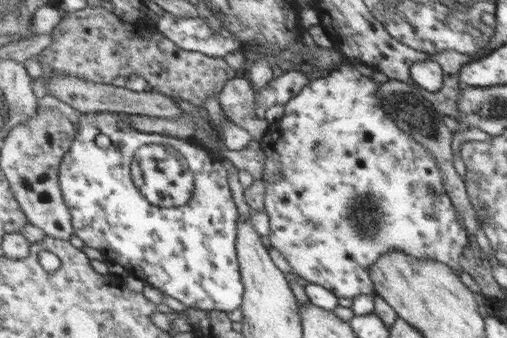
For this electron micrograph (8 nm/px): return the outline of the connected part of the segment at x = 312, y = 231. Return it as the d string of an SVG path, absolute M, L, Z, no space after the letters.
M348 65L338 66L333 72L324 78L316 78L311 81L296 97L293 97L284 105L284 113L271 125L270 133L259 140L260 147L266 155L264 163L264 175L262 175L265 188L265 212L270 217L270 242L272 247L278 249L292 268L292 276L298 276L308 283L314 283L332 290L334 295L346 299L354 299L359 295L377 295L375 282L372 280L371 269L390 250L402 250L416 259L422 261L434 261L443 266L450 267L452 271L458 267L458 257L462 253L462 247L466 245L466 233L460 229L454 209L450 205L450 199L444 193L444 184L440 179L438 166L432 158L432 154L416 142L410 134L402 131L398 124L388 115L382 107L381 99L377 96L382 84L380 75L370 77L362 75L356 67Z

